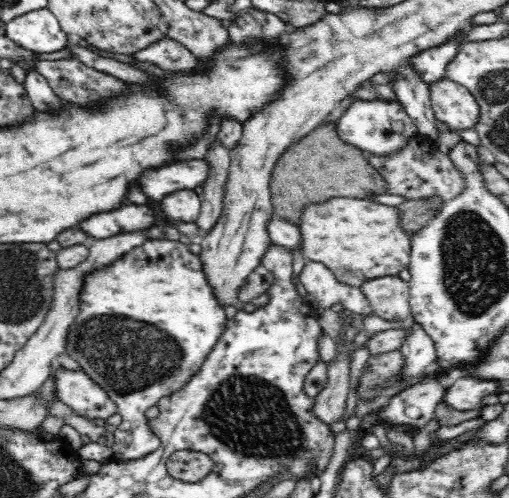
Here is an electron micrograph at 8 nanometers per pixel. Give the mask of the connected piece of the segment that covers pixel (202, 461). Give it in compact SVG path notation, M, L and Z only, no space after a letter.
M179 450L170 454L166 462L168 473L181 482L201 482L215 468L215 462L205 453Z

